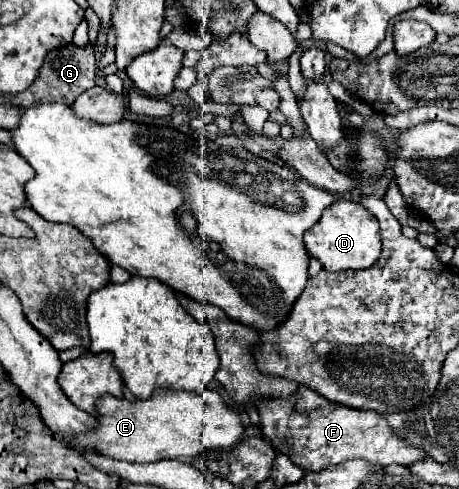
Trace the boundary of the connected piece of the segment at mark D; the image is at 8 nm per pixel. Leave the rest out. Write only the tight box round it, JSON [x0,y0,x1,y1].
[304,199,382,271]

